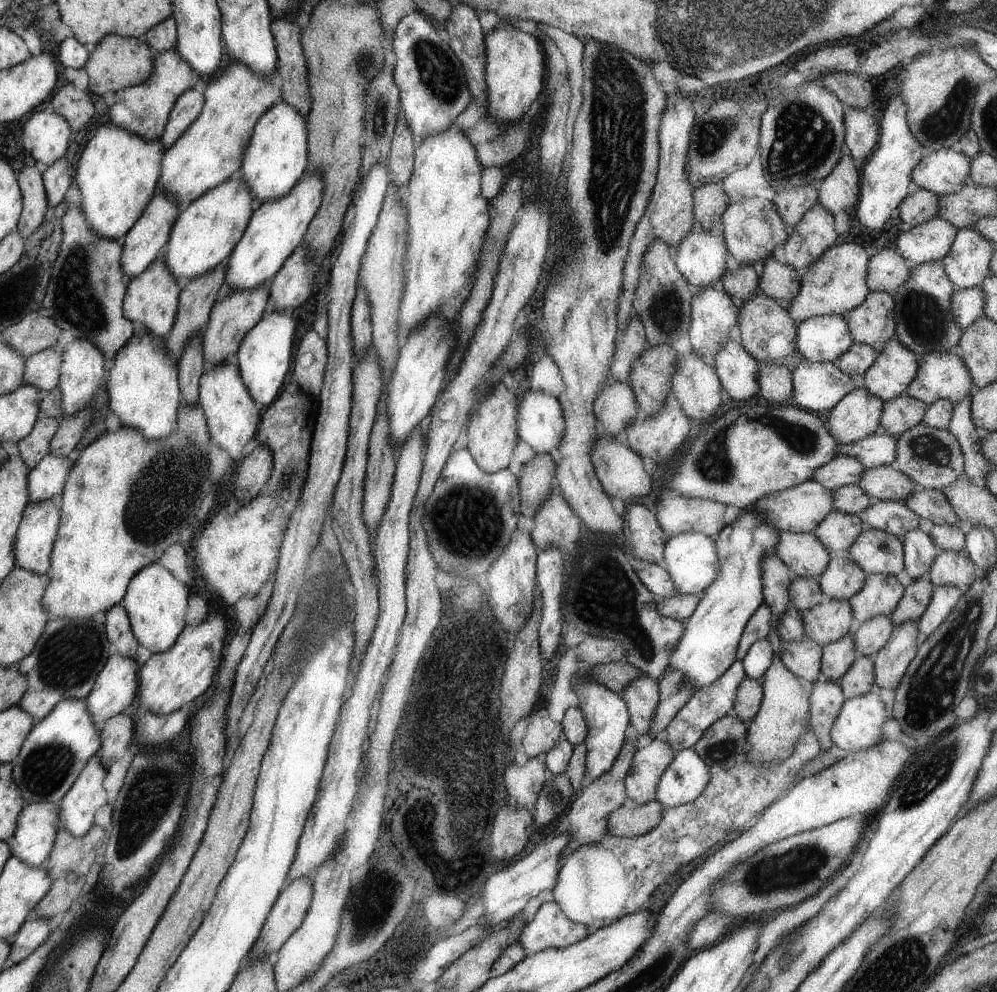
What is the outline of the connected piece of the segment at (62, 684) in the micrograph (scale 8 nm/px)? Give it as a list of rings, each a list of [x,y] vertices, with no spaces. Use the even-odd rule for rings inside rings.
[[[54,617],[47,622],[46,629],[44,629],[42,636],[39,638],[35,649],[20,661],[20,670],[27,678],[29,687],[19,705],[25,711],[28,711],[28,714],[31,714],[36,722],[40,722],[52,712],[52,709],[60,701],[85,699],[91,693],[91,690],[95,688],[96,679],[107,661],[116,653],[118,653],[117,646],[112,644],[107,637],[104,623],[96,622],[93,618]]]

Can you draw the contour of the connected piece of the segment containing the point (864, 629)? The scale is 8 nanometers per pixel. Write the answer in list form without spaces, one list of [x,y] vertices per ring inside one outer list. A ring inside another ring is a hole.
[[[878,615],[864,621],[854,634],[855,649],[859,656],[874,660],[881,648],[888,642],[894,626],[887,616]]]

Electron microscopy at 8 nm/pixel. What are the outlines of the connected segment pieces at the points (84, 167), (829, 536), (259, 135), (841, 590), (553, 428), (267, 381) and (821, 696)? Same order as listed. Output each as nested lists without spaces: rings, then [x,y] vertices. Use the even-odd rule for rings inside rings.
[[[112,122],[100,126],[94,137],[88,140],[76,164],[74,186],[82,195],[81,207],[88,224],[98,234],[124,242],[127,232],[161,190],[164,151],[165,146],[160,140],[145,139]]]
[[[833,510],[816,527],[814,534],[829,552],[848,550],[862,536],[861,518]]]
[[[286,101],[273,106],[267,113],[259,118],[258,124],[254,128],[254,136],[243,156],[242,168],[238,175],[242,177],[250,187],[252,194],[255,195],[256,207],[266,201],[275,201],[285,194],[291,192],[298,184],[299,180],[307,170],[310,164],[310,143],[307,139],[307,117],[300,114],[295,106]]]
[[[832,558],[821,574],[819,585],[824,596],[848,601],[863,589],[867,575],[858,563],[848,558]]]
[[[526,388],[520,403],[520,440],[528,442],[538,455],[558,448],[565,432],[560,401],[551,394]]]
[[[268,308],[259,324],[243,338],[239,352],[236,353],[240,362],[240,374],[244,374],[243,381],[248,382],[247,389],[252,390],[252,398],[256,398],[255,401],[265,407],[271,405],[282,392],[284,378],[292,366],[298,320],[294,316],[288,316],[288,313],[292,312]]]
[[[816,681],[813,684],[810,699],[810,728],[820,738],[823,751],[827,751],[834,746],[831,737],[832,727],[839,710],[845,703],[845,698],[838,682],[824,684],[824,682]]]

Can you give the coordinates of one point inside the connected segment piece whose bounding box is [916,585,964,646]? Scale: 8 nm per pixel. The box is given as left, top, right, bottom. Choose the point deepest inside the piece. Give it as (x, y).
(946, 597)

